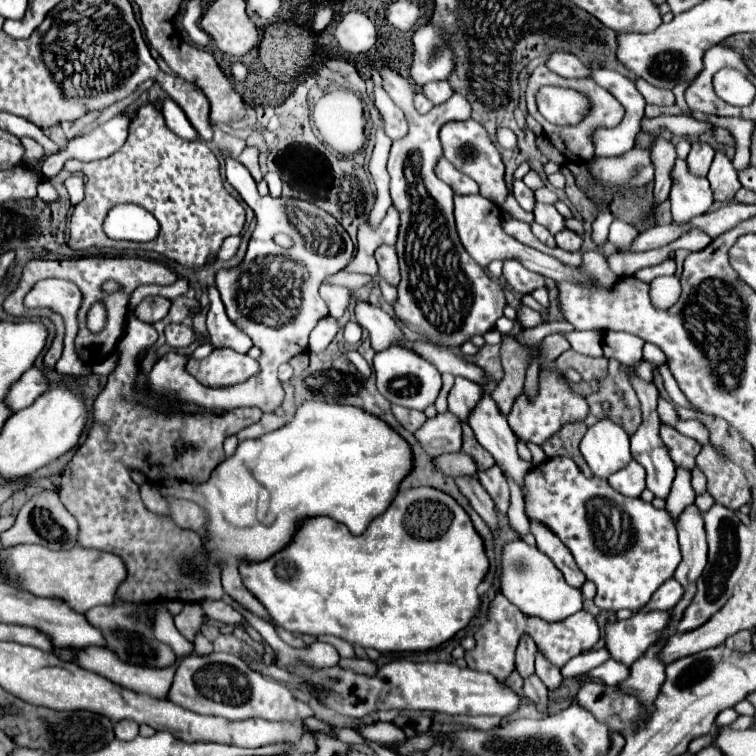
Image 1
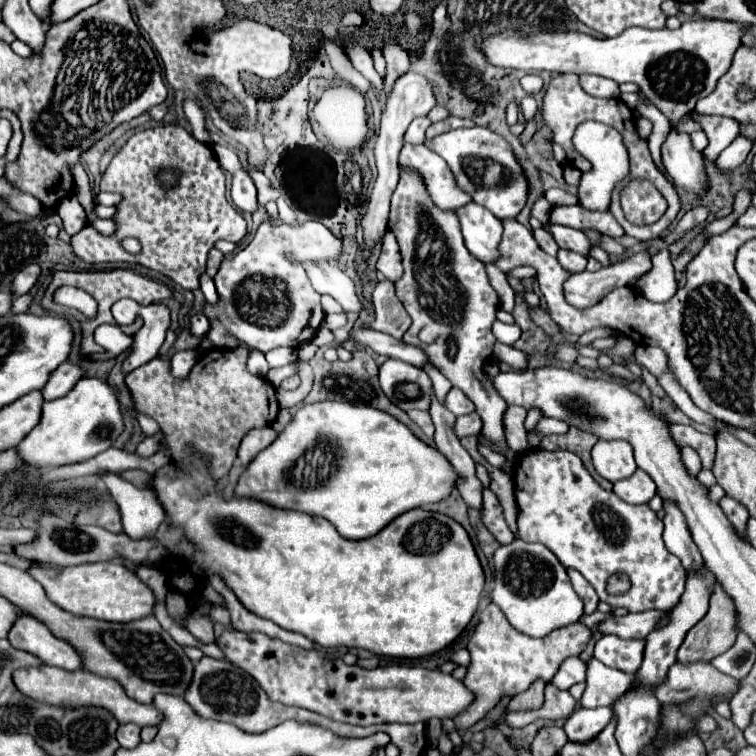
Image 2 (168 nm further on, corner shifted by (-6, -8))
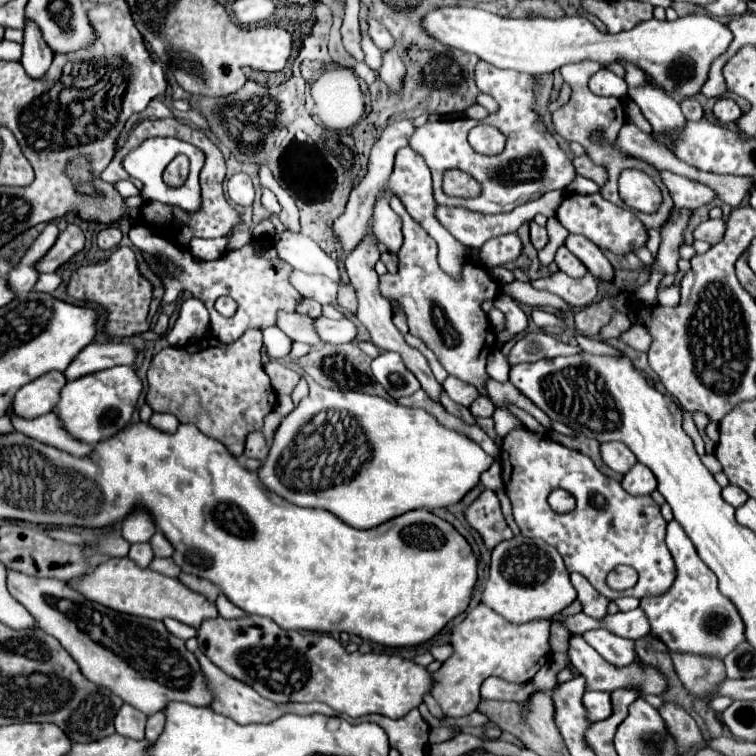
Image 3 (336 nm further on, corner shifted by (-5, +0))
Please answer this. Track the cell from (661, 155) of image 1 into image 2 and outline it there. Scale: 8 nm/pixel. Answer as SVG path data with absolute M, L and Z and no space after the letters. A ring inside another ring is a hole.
M694 18L684 22L678 30L646 30L646 28L628 28L616 38L592 38L580 32L542 32L534 36L524 36L520 32L508 30L504 34L492 36L482 42L482 50L494 66L516 68L516 70L548 70L548 72L572 72L572 74L596 74L604 78L612 78L618 84L634 82L640 86L640 92L646 94L654 106L670 120L670 126L682 120L682 116L694 110L696 100L708 96L720 76L726 74L734 52L740 46L740 38L750 30L748 24L734 24L732 20L706 20Z

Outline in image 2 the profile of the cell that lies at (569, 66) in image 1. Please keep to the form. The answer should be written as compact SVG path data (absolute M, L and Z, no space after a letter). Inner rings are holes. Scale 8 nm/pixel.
M580 76L580 84L584 92L598 96L598 98L618 98L620 96L618 84L602 76Z

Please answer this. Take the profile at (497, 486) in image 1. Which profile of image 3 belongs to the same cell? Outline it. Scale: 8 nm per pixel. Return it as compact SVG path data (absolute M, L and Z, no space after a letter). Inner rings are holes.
M485 490L463 514L469 526L481 534L487 550L493 550L499 542L513 538L513 532L501 514L499 498L493 490Z

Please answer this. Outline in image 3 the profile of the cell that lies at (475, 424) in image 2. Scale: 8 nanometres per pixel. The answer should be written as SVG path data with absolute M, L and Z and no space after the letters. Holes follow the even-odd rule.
M479 396L479 398L471 404L471 414L473 414L473 416L483 416L483 418L487 418L487 416L493 416L493 412L495 412L495 406L493 406L493 402L491 402L489 396Z

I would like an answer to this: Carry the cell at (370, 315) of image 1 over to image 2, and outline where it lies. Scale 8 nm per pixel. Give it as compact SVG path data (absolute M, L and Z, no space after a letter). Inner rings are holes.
M310 262L306 264L306 270L310 274L312 286L320 294L330 294L336 298L344 312L362 312L364 304L356 294L354 282L336 266L336 264L326 264L326 262Z

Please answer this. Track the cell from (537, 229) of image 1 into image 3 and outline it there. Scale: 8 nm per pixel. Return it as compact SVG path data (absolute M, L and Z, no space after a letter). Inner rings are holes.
M531 222L529 226L531 226L531 244L533 244L537 250L545 248L545 244L547 244L547 230L541 228L541 226L535 224L535 222Z

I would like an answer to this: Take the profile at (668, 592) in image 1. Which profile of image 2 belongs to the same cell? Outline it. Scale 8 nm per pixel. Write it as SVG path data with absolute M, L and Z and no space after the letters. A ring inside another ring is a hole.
M646 610L646 612L636 612L636 614L626 614L626 616L610 616L600 630L604 634L616 634L622 638L646 638L652 630L658 628L666 612L662 610Z

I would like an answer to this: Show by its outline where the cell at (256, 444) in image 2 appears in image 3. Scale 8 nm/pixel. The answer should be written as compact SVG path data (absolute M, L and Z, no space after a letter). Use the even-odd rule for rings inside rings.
M251 432L251 434L247 436L247 444L245 444L243 456L247 456L247 458L257 458L257 460L265 460L267 452L269 452L269 448L267 448L267 444L265 444L263 434L261 434L261 432Z

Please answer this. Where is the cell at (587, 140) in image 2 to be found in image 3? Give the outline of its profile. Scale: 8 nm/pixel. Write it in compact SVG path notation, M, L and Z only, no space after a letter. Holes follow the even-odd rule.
M577 176L569 186L567 186L567 192L577 192L577 194L595 194L599 192L599 186L589 180L589 178L583 178L583 176Z

